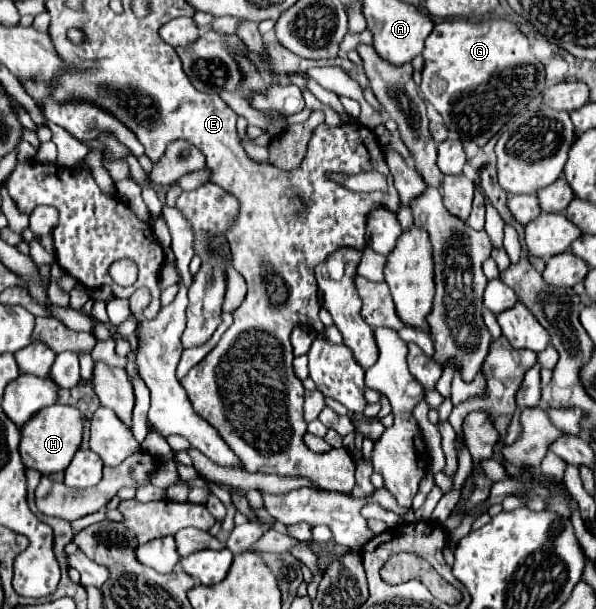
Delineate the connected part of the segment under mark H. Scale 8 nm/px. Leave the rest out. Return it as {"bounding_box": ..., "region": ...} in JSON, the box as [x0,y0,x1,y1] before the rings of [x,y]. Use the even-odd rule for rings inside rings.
{"bounding_box":[21,405,83,475],"region":[[[51,405],[47,409],[41,409],[31,421],[27,421],[21,427],[21,459],[23,465],[29,469],[35,469],[43,475],[65,471],[67,465],[71,463],[75,451],[79,449],[83,439],[83,419],[81,411],[77,407],[67,407],[67,405]]]}

